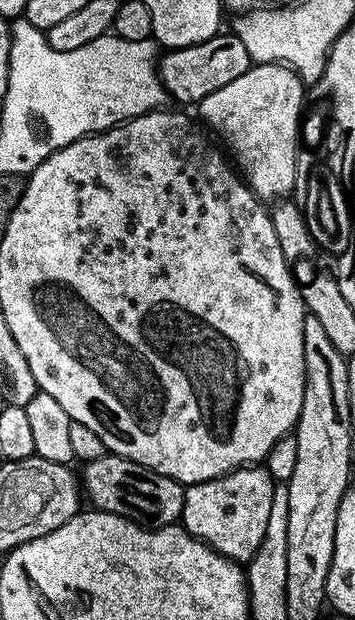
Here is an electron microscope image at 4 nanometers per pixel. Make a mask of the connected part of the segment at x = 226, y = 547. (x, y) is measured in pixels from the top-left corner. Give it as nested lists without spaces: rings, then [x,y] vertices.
[[[262,465],[237,467],[219,479],[189,484],[184,493],[181,526],[185,527],[189,535],[208,544],[213,551],[227,555],[239,565],[249,564],[268,530],[275,486],[276,480]]]

